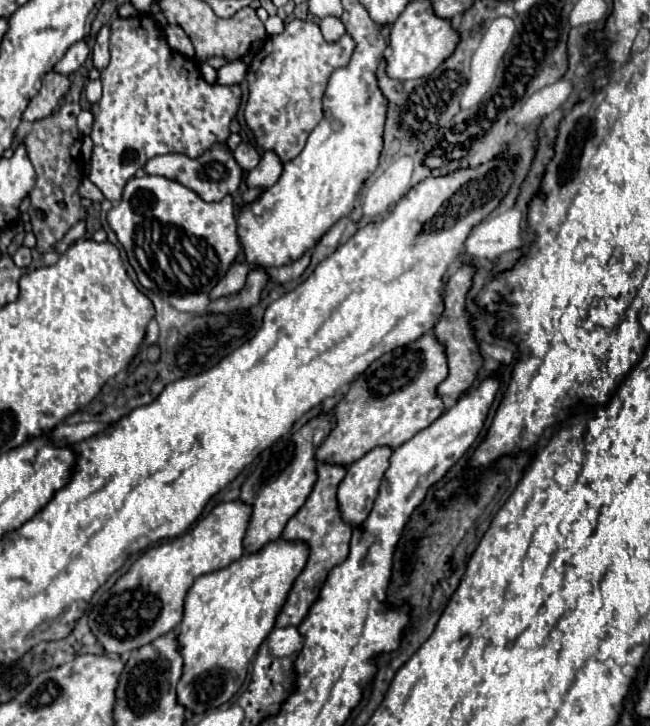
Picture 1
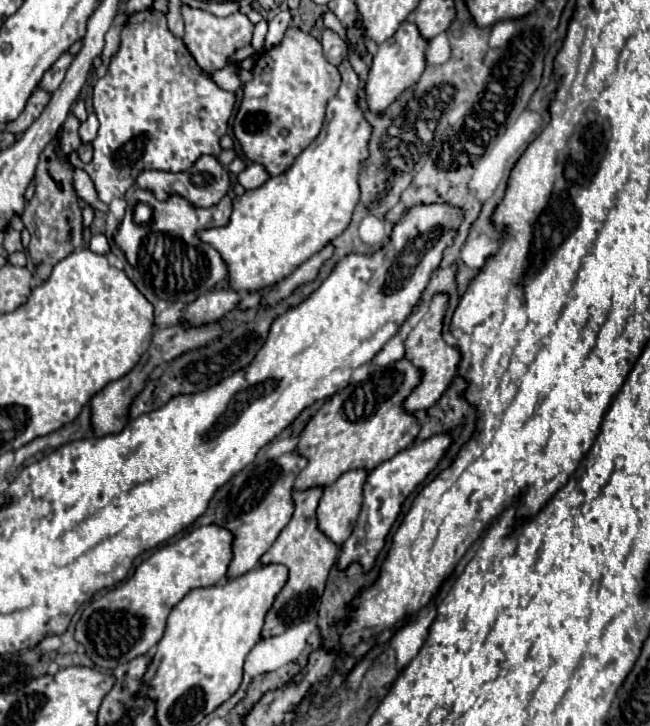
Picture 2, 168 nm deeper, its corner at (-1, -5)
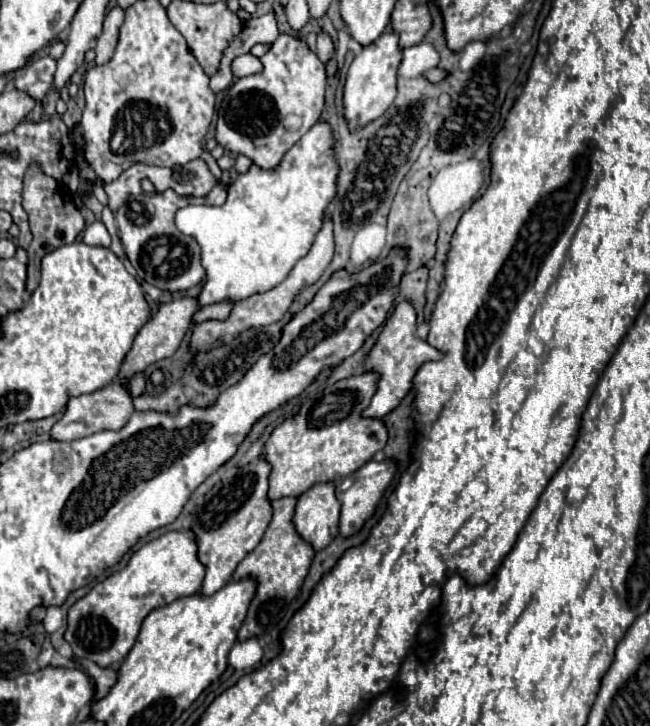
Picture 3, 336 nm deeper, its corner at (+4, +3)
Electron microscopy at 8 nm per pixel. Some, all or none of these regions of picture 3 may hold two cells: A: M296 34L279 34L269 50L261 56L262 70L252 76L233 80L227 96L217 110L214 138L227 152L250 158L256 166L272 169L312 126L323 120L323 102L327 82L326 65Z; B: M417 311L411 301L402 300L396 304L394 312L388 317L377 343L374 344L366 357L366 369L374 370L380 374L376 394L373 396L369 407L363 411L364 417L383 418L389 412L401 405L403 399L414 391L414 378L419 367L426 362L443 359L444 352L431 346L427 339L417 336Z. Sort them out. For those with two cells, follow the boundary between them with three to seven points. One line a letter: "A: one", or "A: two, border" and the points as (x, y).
A: one
B: one

